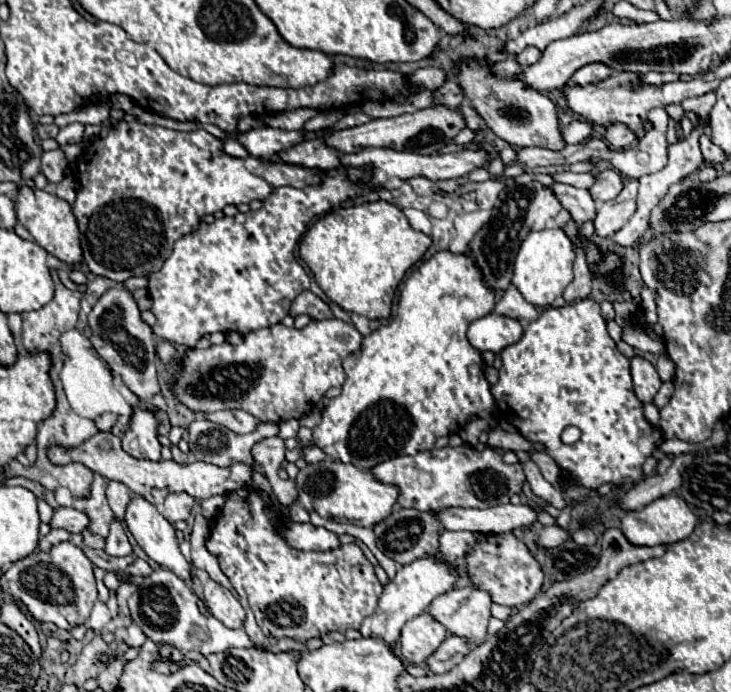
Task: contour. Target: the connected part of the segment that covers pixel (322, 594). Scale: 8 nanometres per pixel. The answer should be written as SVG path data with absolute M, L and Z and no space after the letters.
M248 487L236 489L226 495L226 503L210 529L206 549L218 559L220 569L230 579L232 587L248 599L264 635L274 635L276 639L292 637L304 643L330 631L346 633L348 629L358 629L362 619L376 611L378 595L382 593L382 585L374 573L374 565L366 559L356 543L340 545L338 549L330 549L324 553L306 553L288 547L288 543L280 539L276 515L264 507L260 493Z

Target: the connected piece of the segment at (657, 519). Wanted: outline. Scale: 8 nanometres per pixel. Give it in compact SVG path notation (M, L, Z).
M666 495L660 499L654 499L646 507L638 511L628 511L622 519L622 531L628 537L630 543L636 545L666 545L666 543L676 543L686 539L696 527L696 517L688 509L686 501L678 495Z

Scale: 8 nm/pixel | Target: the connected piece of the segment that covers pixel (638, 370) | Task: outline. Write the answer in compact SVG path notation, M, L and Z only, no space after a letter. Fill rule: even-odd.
M634 355L630 359L630 375L632 375L632 381L634 381L636 397L640 401L652 401L654 395L658 393L660 385L662 385L654 365L648 359Z

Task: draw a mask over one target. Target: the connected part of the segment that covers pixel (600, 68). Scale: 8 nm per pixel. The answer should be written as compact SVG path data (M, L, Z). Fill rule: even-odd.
M588 63L584 67L580 67L580 71L576 71L572 75L572 83L576 85L588 85L588 83L598 83L608 79L614 73L612 67L604 65L604 63Z

